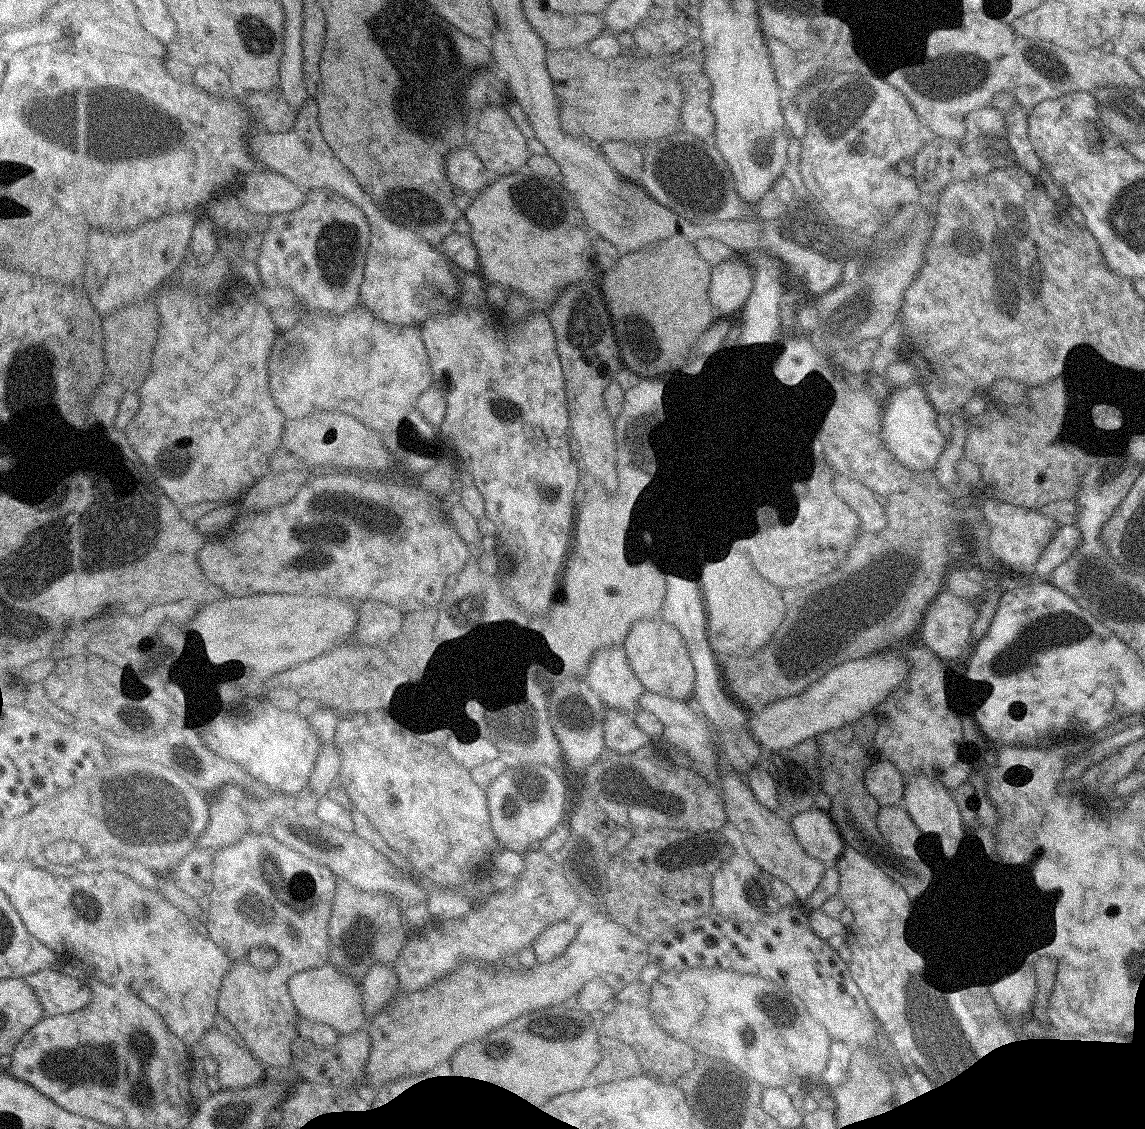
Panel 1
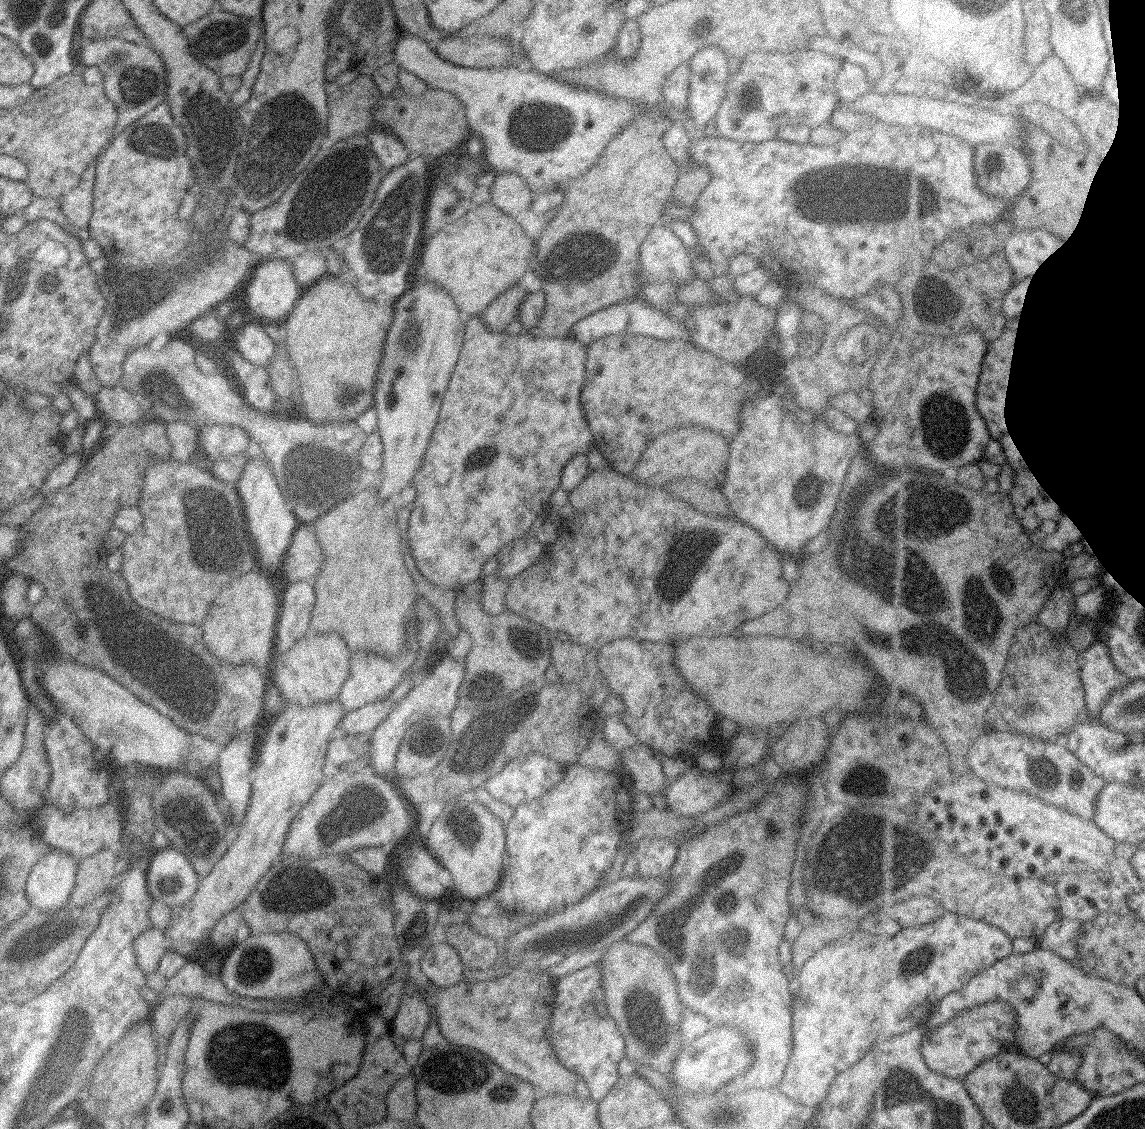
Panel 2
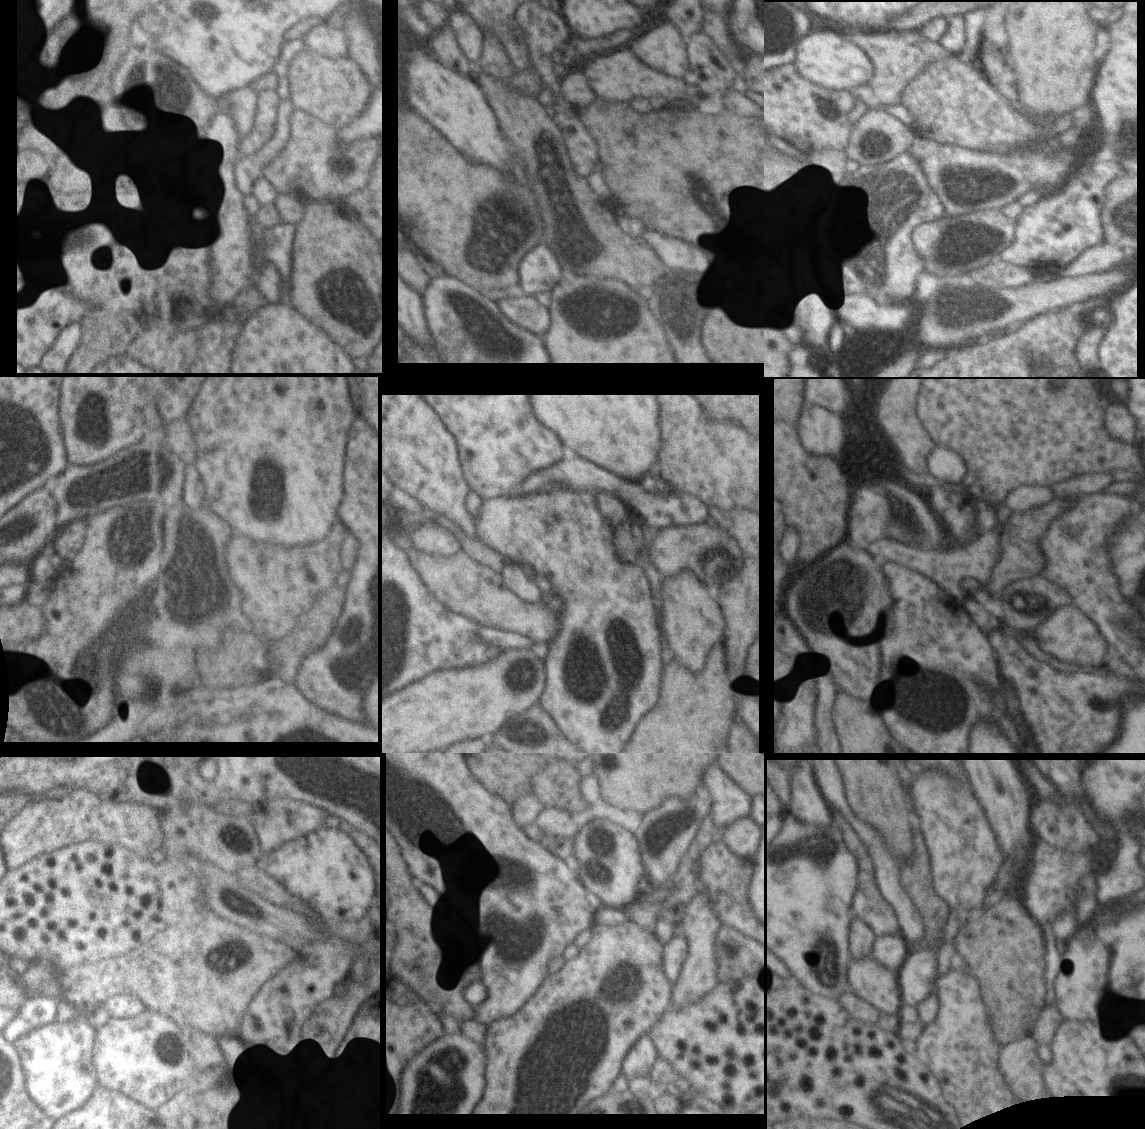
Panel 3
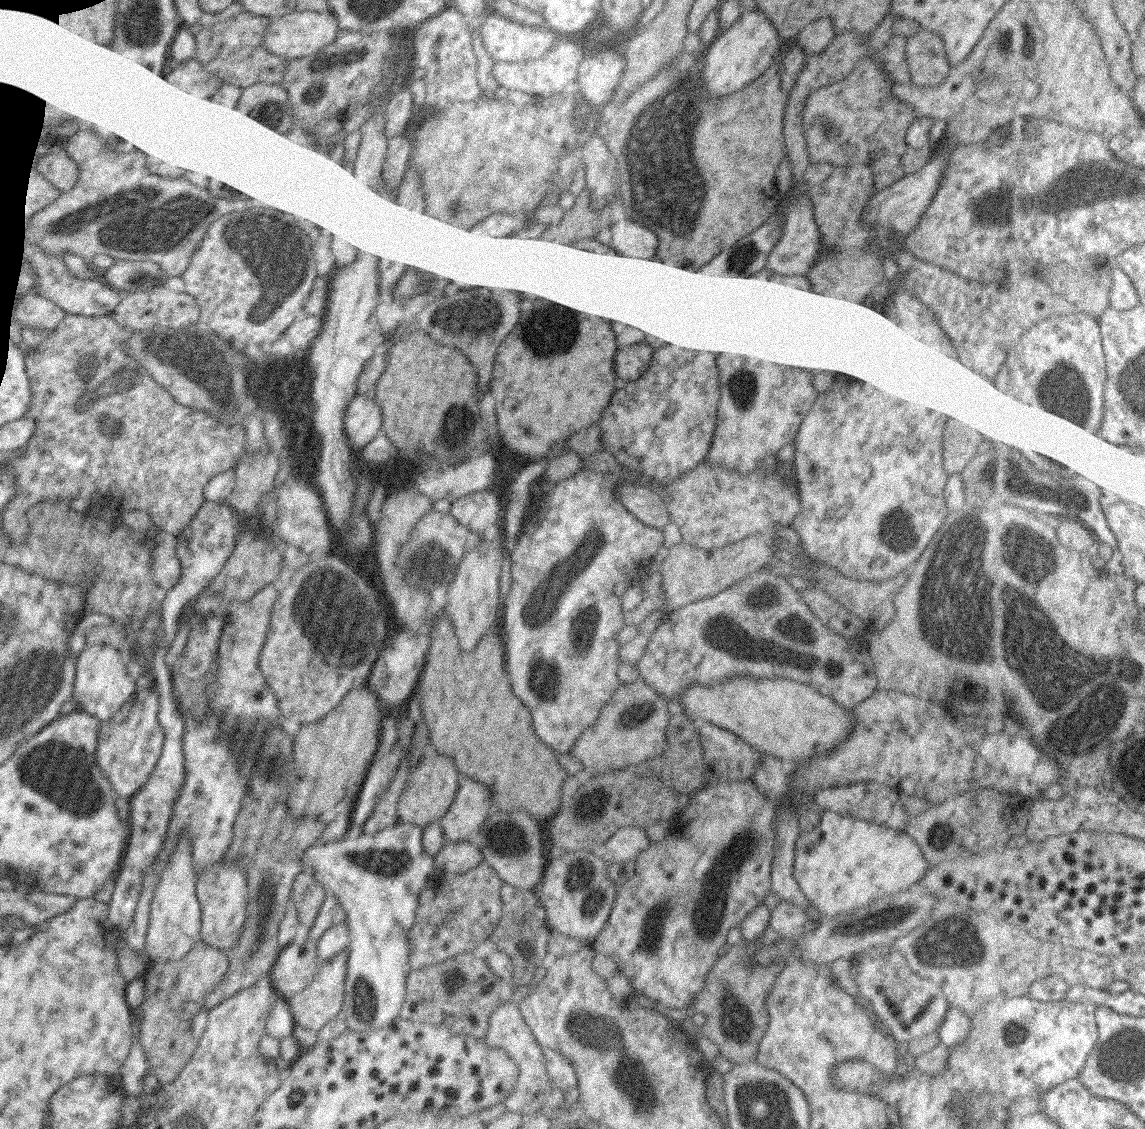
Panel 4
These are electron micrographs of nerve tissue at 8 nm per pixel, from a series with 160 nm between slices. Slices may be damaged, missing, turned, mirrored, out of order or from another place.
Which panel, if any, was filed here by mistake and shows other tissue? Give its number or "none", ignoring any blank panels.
none

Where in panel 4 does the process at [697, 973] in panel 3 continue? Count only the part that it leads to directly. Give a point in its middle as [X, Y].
[532, 1092]

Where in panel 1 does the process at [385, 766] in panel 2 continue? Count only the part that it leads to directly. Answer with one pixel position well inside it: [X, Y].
[623, 735]

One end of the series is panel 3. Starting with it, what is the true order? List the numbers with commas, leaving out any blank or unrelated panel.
3, 4, 1, 2

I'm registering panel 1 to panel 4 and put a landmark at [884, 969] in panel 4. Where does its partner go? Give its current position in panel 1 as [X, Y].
[216, 848]

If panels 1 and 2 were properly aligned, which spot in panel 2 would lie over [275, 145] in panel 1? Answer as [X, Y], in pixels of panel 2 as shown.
[718, 200]

